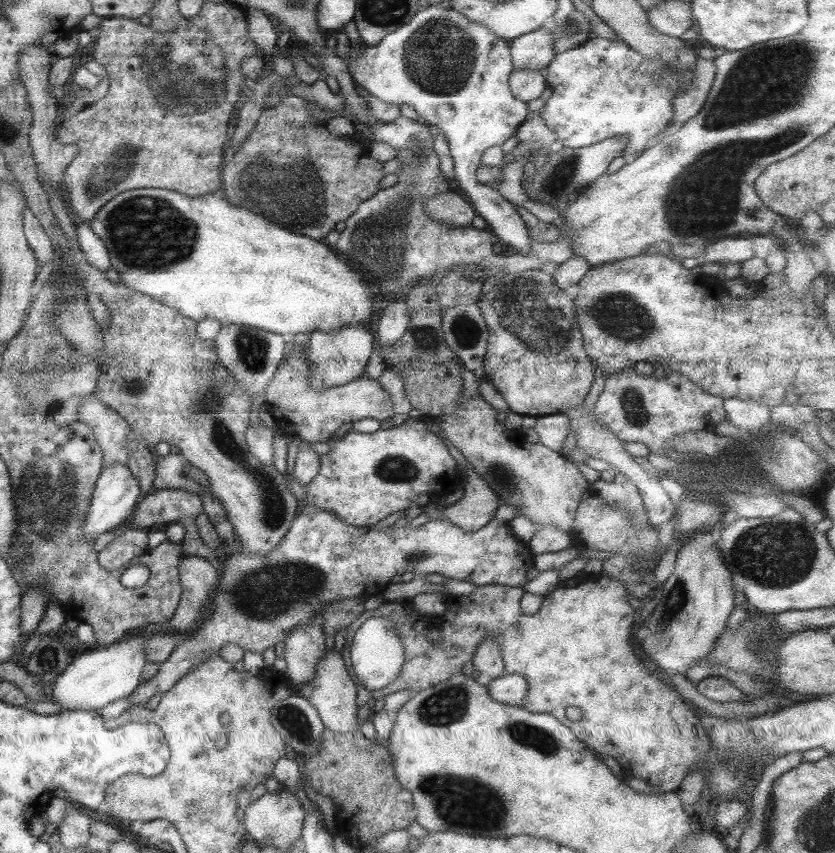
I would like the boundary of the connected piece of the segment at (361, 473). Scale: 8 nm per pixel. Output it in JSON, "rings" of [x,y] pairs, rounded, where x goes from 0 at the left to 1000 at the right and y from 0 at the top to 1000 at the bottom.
{"rings":[[[497,485],[479,499],[462,504],[453,503],[446,508],[419,505],[404,517],[395,519],[398,528],[382,535],[384,545],[381,556],[364,570],[366,584],[362,591],[398,599],[410,612],[419,617],[442,619],[471,600],[499,593],[498,581],[503,579],[511,579],[521,590],[527,585],[543,584],[551,577],[552,567],[554,567],[554,556],[546,538],[541,539],[540,528],[520,530],[522,528],[520,509],[505,501]]]}

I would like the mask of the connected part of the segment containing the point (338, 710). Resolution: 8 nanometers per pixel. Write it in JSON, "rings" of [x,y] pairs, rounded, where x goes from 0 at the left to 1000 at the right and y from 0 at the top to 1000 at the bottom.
{"rings":[[[400,763],[390,766],[388,774],[383,774],[374,800],[369,800],[365,805],[372,810],[371,816],[366,819],[381,834],[390,855],[407,860],[422,860],[430,856],[426,842],[429,832],[426,802],[422,794],[417,791],[408,767]]]}

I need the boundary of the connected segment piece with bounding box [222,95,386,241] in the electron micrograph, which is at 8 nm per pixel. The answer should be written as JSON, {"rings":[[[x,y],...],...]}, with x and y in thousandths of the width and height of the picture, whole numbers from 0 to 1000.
{"rings":[[[343,113],[329,124],[319,127],[315,130],[304,152],[297,158],[297,163],[292,163],[292,168],[287,170],[287,175],[280,181],[278,189],[269,192],[266,206],[267,229],[278,240],[304,247],[304,251],[309,251],[321,259],[350,271],[350,274],[369,275],[381,283],[389,283],[389,278],[396,270],[400,270],[404,261],[422,254],[422,251],[434,237],[446,232],[456,222],[455,212],[462,206],[459,202],[460,192],[448,189],[443,184],[443,174],[438,172],[434,166],[428,166],[426,163],[429,163],[426,159],[398,161],[389,147],[383,141],[374,137],[369,124],[366,124],[366,118],[362,114]]]}

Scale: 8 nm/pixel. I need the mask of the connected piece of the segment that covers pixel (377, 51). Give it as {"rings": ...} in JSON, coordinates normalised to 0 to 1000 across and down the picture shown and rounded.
{"rings":[[[517,4],[505,8],[491,23],[462,41],[453,52],[426,57],[420,54],[413,73],[425,98],[432,101],[443,113],[465,122],[493,124],[504,143],[521,155],[528,154],[532,157],[544,189],[547,223],[553,223],[560,230],[558,234],[568,242],[570,252],[584,261],[595,283],[626,301],[634,298],[636,284],[630,260],[617,242],[594,222],[574,213],[570,200],[575,196],[580,177],[589,171],[601,171],[606,164],[618,158],[620,149],[632,138],[634,127],[631,121],[613,110],[610,102],[610,91],[616,83],[610,49],[596,45],[580,30],[575,33],[575,38],[558,38],[556,33],[563,25],[541,9],[534,11],[528,4]]]}

